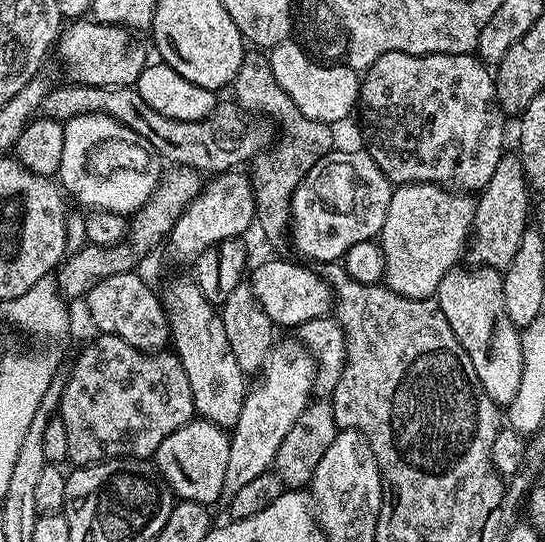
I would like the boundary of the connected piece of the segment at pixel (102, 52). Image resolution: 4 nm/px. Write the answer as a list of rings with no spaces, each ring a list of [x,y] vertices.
[[[87,17],[72,22],[57,40],[59,59],[67,66],[66,78],[73,83],[98,87],[134,85],[143,70],[149,66],[148,44],[143,44],[135,35],[138,34],[134,30],[121,27],[117,23],[97,23]]]

